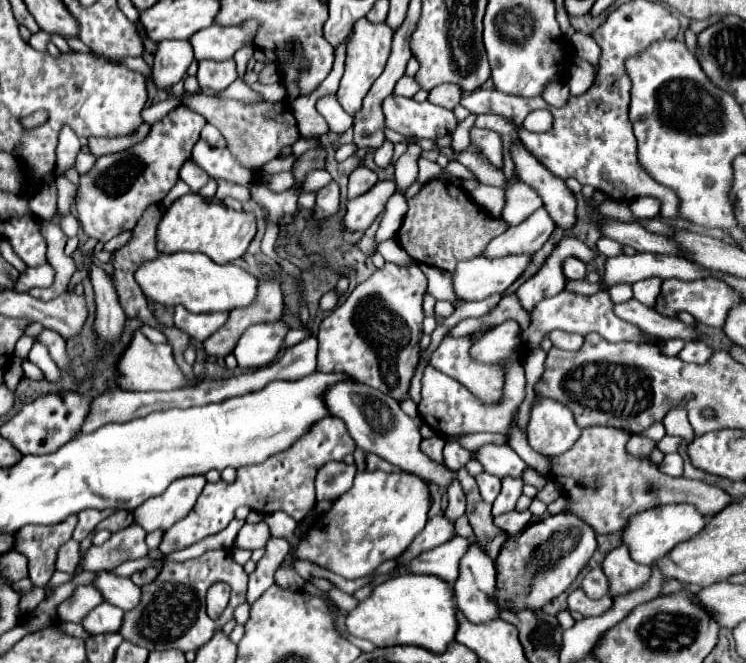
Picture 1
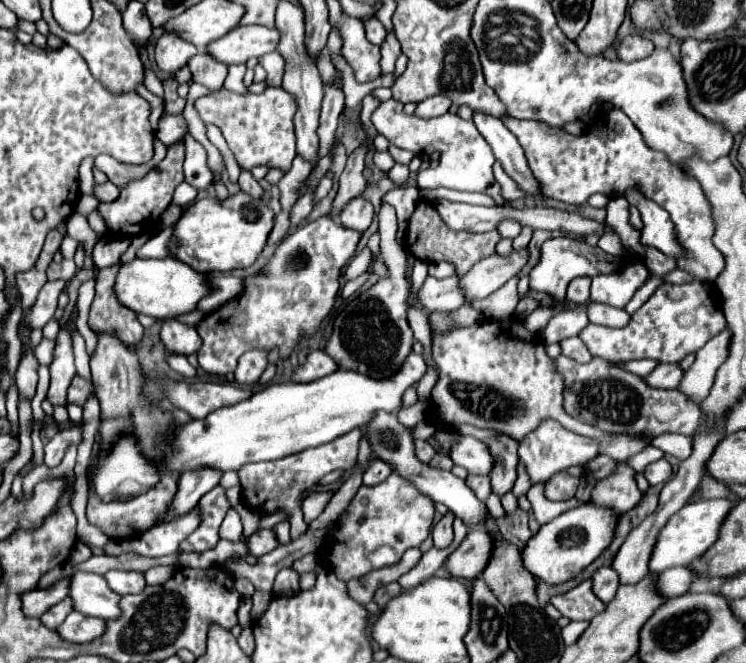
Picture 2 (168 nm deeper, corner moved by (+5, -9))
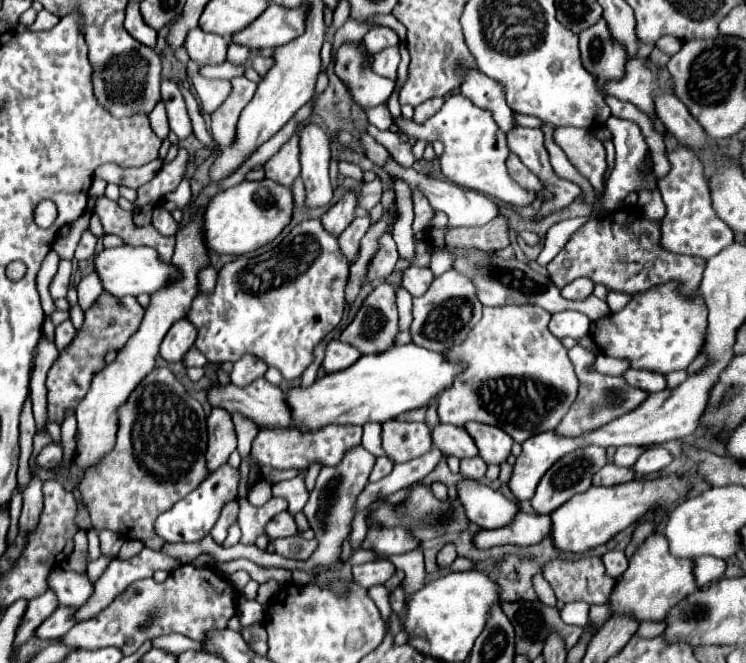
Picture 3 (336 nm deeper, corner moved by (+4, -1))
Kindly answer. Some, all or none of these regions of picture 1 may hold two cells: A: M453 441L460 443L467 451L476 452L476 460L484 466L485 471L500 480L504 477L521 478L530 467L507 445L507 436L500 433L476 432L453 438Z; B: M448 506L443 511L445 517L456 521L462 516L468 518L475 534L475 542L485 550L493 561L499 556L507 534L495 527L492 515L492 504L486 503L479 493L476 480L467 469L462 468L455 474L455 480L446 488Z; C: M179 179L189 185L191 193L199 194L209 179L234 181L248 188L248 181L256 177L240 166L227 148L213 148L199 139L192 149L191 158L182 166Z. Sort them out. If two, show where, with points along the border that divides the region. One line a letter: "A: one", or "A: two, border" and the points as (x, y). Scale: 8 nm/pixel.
A: two, border (506, 444), (484, 444), (474, 451)
B: two, border (455, 480), (463, 488), (465, 515)
C: two, border (190, 159), (201, 168), (211, 178)

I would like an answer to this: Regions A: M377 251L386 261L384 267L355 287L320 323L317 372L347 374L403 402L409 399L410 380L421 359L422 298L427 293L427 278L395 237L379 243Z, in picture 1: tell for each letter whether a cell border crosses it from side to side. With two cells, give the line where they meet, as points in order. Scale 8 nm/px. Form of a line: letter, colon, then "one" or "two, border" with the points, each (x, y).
A: two, border (386, 262), (391, 261), (399, 265), (416, 264)

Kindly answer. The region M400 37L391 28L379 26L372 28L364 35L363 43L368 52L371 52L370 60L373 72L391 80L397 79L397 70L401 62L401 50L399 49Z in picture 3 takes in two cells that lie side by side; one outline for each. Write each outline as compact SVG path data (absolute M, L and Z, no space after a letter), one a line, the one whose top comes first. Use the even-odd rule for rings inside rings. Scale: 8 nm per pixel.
M379 26L372 28L364 35L363 43L368 52L373 56L375 52L381 52L389 46L397 46L400 42L400 37L397 36L391 28Z
M399 45L389 46L389 48L381 50L381 52L375 52L370 60L373 72L391 80L397 79L400 62L401 50Z

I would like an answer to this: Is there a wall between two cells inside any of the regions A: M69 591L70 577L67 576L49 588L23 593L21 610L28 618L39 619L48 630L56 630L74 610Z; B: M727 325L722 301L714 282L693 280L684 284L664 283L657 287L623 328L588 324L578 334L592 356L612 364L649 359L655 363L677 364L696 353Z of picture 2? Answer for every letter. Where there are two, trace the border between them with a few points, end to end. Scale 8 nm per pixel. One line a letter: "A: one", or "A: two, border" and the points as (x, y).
A: two, border (68, 597), (57, 601), (38, 618)
B: one

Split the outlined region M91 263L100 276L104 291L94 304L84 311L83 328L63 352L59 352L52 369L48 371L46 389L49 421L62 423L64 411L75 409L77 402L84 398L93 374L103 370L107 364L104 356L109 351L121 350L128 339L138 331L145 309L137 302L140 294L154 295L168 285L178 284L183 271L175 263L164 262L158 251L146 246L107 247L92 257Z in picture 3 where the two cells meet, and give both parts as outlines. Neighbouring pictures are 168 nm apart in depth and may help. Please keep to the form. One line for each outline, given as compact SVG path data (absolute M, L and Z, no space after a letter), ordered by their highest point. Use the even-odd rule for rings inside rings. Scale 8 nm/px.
M146 246L107 247L92 257L91 263L100 276L104 291L116 296L137 297L140 294L154 295L168 285L178 284L183 277L183 271L175 263L164 262L158 251Z
M102 291L94 304L84 311L83 328L77 331L76 337L63 352L59 352L52 369L48 371L46 389L48 398L49 421L62 423L64 411L70 408L75 409L77 402L84 398L91 383L93 374L103 370L107 364L104 356L109 351L121 350L128 342L128 339L138 331L145 309L137 302L136 297L116 296Z

